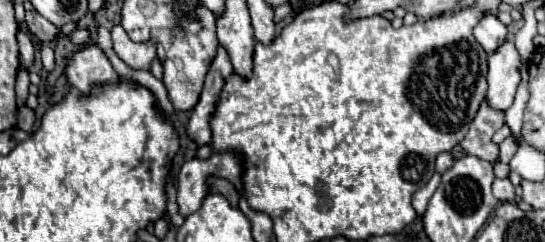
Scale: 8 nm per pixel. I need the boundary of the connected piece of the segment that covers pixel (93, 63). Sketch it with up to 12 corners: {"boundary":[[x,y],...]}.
{"boundary":[[96,44],[72,54],[68,86],[88,94],[96,82],[120,78]]}

